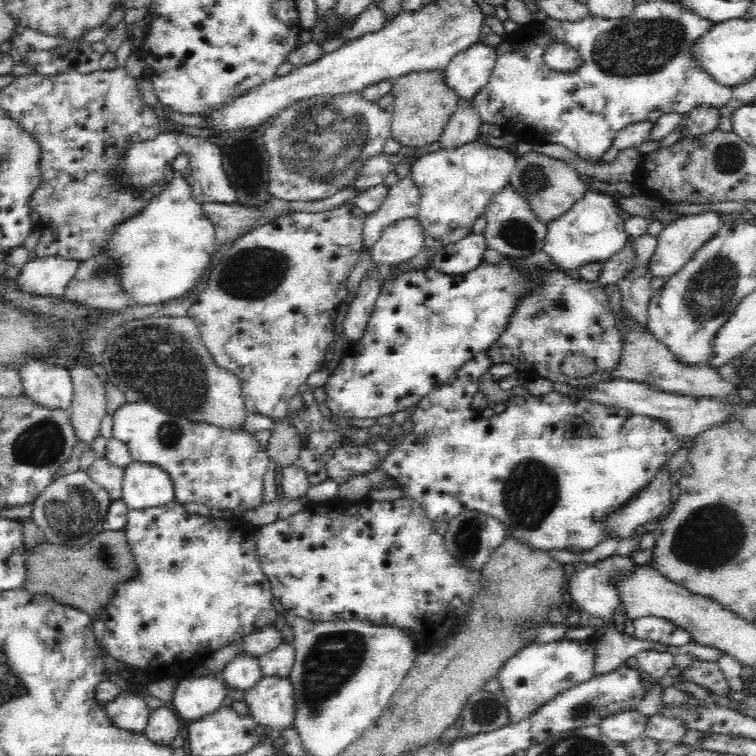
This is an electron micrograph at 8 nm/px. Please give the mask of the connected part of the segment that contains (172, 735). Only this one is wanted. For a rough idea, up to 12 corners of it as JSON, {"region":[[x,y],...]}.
{"region":[[169,705],[152,710],[143,732],[169,746],[180,718]]}

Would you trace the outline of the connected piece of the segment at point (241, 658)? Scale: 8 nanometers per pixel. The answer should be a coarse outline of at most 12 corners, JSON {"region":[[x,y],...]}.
{"region":[[239,653],[220,676],[248,690],[263,676],[259,657]]}

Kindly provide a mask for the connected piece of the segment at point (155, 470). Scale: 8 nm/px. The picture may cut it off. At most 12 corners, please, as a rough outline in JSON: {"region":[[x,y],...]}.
{"region":[[144,462],[124,469],[121,500],[128,509],[175,501],[164,470]]}

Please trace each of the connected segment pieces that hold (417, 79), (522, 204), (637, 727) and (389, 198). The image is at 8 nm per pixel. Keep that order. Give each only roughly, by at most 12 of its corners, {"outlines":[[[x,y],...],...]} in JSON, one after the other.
{"outlines":[[[442,70],[412,71],[391,87],[390,136],[438,142],[458,95]],[[508,184],[483,214],[487,248],[542,250],[546,223]],[[640,711],[606,716],[604,735],[628,744],[646,737],[650,716]],[[412,177],[387,190],[382,206],[362,228],[362,246],[372,252],[383,230],[419,209]]]}

